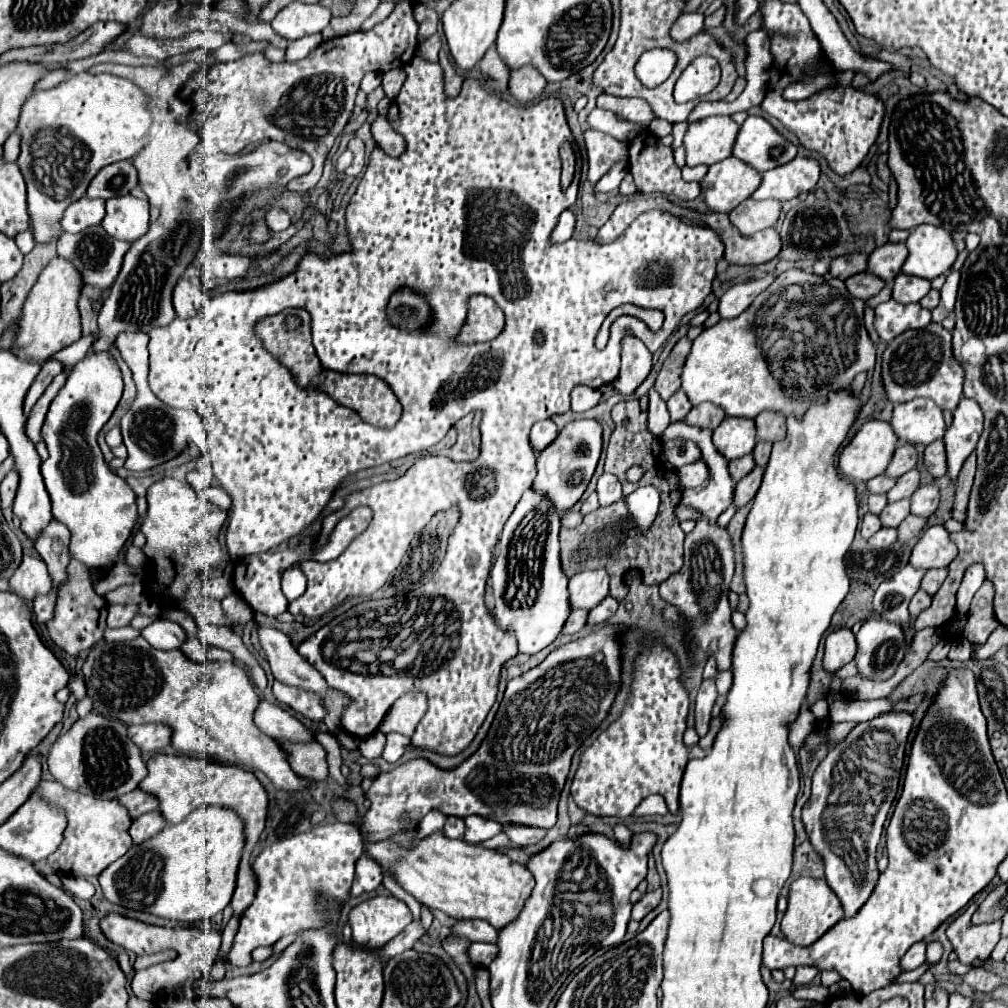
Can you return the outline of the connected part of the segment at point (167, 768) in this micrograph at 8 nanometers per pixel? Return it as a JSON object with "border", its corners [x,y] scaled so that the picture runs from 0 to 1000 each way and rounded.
{"border":[[[154,747],[148,755],[146,755],[146,771],[138,777],[138,783],[154,789],[158,793],[158,805],[162,807],[162,811],[166,813],[166,816],[174,818],[180,816],[189,805],[193,805],[197,799],[219,799],[219,801],[227,801],[231,805],[235,805],[243,816],[243,844],[241,844],[241,852],[237,858],[237,868],[235,868],[235,880],[231,886],[231,894],[229,900],[233,904],[233,908],[239,908],[253,892],[253,884],[255,884],[255,872],[251,866],[251,860],[247,856],[247,848],[251,838],[255,836],[261,820],[263,820],[263,813],[265,813],[265,785],[261,783],[261,779],[255,775],[255,771],[249,765],[237,763],[233,759],[221,759],[215,757],[207,751],[186,751],[186,749],[164,749],[164,747]]]}

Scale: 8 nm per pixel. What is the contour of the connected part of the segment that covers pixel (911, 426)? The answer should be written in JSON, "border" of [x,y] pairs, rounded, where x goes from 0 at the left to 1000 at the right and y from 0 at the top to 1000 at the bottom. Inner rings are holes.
{"border":[[[904,396],[888,404],[884,424],[894,439],[922,441],[938,430],[936,408],[924,396]]]}

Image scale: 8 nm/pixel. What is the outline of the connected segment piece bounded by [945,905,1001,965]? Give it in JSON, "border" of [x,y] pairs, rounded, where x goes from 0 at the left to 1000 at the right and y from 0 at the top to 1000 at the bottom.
{"border":[[[961,898],[959,904],[953,906],[947,914],[943,914],[938,924],[951,953],[957,957],[963,957],[967,951],[979,951],[993,932],[993,912],[985,916],[965,918],[963,908],[965,898]]]}

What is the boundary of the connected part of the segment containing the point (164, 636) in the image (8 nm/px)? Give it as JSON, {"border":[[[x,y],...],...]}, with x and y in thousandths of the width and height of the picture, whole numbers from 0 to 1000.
{"border":[[[156,614],[154,618],[150,618],[150,622],[144,622],[140,628],[154,644],[162,644],[162,646],[178,644],[186,634],[184,624],[178,618],[166,614]]]}

